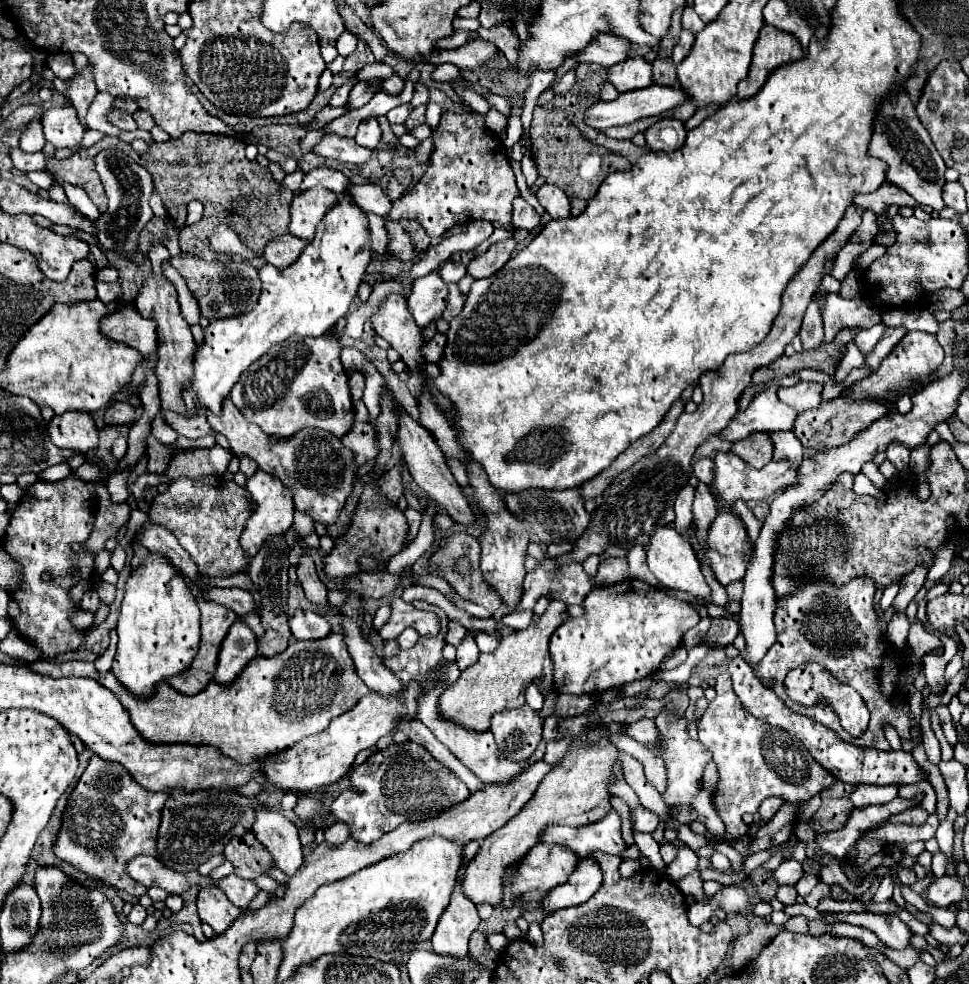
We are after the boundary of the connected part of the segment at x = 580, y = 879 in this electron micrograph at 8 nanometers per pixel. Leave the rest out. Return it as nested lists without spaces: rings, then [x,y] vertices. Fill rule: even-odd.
[[[582,857],[576,871],[570,875],[570,879],[552,889],[550,895],[542,901],[542,909],[546,913],[564,909],[564,907],[574,907],[580,903],[586,903],[602,885],[602,869],[592,857]]]

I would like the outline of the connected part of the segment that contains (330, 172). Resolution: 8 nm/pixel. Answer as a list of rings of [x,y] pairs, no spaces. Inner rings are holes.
[[[318,167],[318,169],[312,169],[304,175],[304,181],[300,185],[302,191],[306,189],[312,189],[316,185],[322,185],[334,193],[342,193],[344,187],[348,185],[348,179],[344,173],[336,171],[336,169],[330,169],[330,167]]]

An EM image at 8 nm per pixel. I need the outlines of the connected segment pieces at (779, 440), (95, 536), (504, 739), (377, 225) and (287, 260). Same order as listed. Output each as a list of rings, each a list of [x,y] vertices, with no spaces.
[[[770,431],[770,439],[774,441],[774,461],[790,459],[800,465],[804,457],[804,447],[792,431]]]
[[[98,483],[98,509],[96,509],[96,523],[88,537],[87,547],[96,555],[104,549],[104,543],[118,535],[122,525],[130,519],[130,505],[128,503],[114,503],[110,501],[110,493],[104,485]]]
[[[528,705],[498,711],[492,715],[490,731],[498,749],[516,763],[526,761],[542,739],[542,717]]]
[[[368,215],[368,223],[370,223],[370,241],[372,241],[372,251],[386,257],[386,249],[388,249],[388,233],[386,233],[386,225],[384,225],[384,217],[378,215]]]
[[[288,233],[288,235],[274,237],[272,241],[268,241],[268,245],[264,249],[264,257],[270,265],[284,269],[300,257],[300,253],[306,245],[308,245],[308,241],[302,241],[300,237],[294,237]]]

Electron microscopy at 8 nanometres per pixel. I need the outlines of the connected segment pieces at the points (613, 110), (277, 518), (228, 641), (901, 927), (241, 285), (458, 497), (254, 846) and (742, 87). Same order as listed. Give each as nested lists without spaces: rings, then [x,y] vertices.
[[[650,85],[646,89],[636,89],[636,91],[628,91],[628,93],[622,93],[618,95],[614,101],[596,101],[594,105],[590,105],[584,113],[584,123],[602,131],[602,129],[608,129],[608,127],[614,127],[614,125],[628,125],[628,123],[634,123],[642,117],[650,117],[650,115],[660,115],[680,103],[688,101],[686,93],[682,89],[672,89],[672,87],[660,87],[660,85]]]
[[[258,469],[246,483],[246,489],[252,493],[252,499],[256,503],[248,523],[246,523],[246,529],[242,533],[242,539],[240,539],[240,545],[244,547],[246,555],[248,557],[254,557],[258,553],[258,549],[262,547],[262,543],[266,541],[266,537],[270,535],[280,535],[284,531],[288,531],[292,527],[292,513],[294,513],[294,501],[292,501],[292,493],[290,489],[286,489],[286,485],[274,477],[272,473],[266,473],[262,469]]]
[[[238,619],[222,643],[214,681],[220,685],[230,685],[248,665],[248,661],[256,657],[256,649],[256,635],[242,619]]]
[[[820,911],[824,917],[834,917],[836,921],[850,923],[850,925],[860,925],[870,931],[874,931],[890,949],[906,949],[910,945],[912,931],[910,927],[896,915],[880,915],[880,913],[830,913],[830,911]]]
[[[180,253],[180,257],[172,257],[172,267],[184,277],[188,289],[192,291],[194,299],[198,301],[200,315],[206,319],[222,319],[222,317],[236,317],[248,313],[260,297],[260,277],[258,269],[248,265],[246,261],[204,261],[200,257]]]
[[[406,411],[400,413],[400,429],[398,429],[396,441],[398,441],[400,447],[402,447],[402,453],[404,453],[404,459],[406,459],[406,465],[408,465],[410,475],[412,475],[414,481],[426,491],[426,495],[428,495],[432,501],[436,501],[436,505],[444,507],[444,509],[448,511],[448,515],[450,515],[456,523],[462,523],[462,525],[474,523],[474,515],[472,515],[472,511],[470,511],[470,505],[468,505],[468,501],[464,499],[464,493],[462,493],[460,485],[456,483],[456,479],[452,477],[448,465],[444,463],[444,453],[438,449],[434,437],[430,437],[430,433],[428,433],[426,429],[422,429],[416,421],[412,421]]]
[[[252,831],[244,833],[242,837],[234,837],[230,845],[224,849],[224,857],[232,861],[234,873],[242,879],[256,879],[260,875],[266,875],[268,867],[272,865],[270,853],[264,849],[264,845],[254,837]]]
[[[764,25],[754,45],[754,57],[750,63],[748,77],[738,83],[736,97],[738,99],[754,97],[776,67],[786,65],[790,61],[798,61],[802,57],[804,57],[802,45],[792,33],[774,29],[772,25]]]

